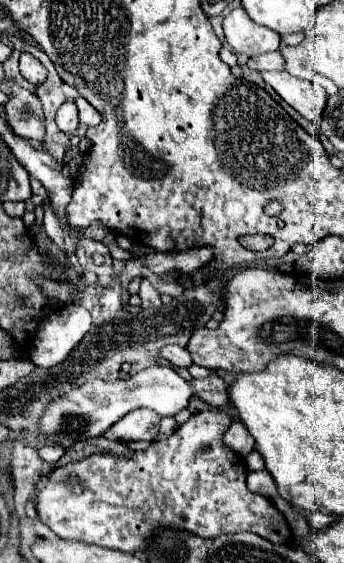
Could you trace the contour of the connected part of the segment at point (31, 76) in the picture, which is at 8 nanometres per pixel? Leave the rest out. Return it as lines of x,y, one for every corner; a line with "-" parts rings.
23,52
21,54
21,60
19,60
19,70
23,74
23,78
27,82
31,82
33,86
37,84
43,84
47,80
47,68
29,52

